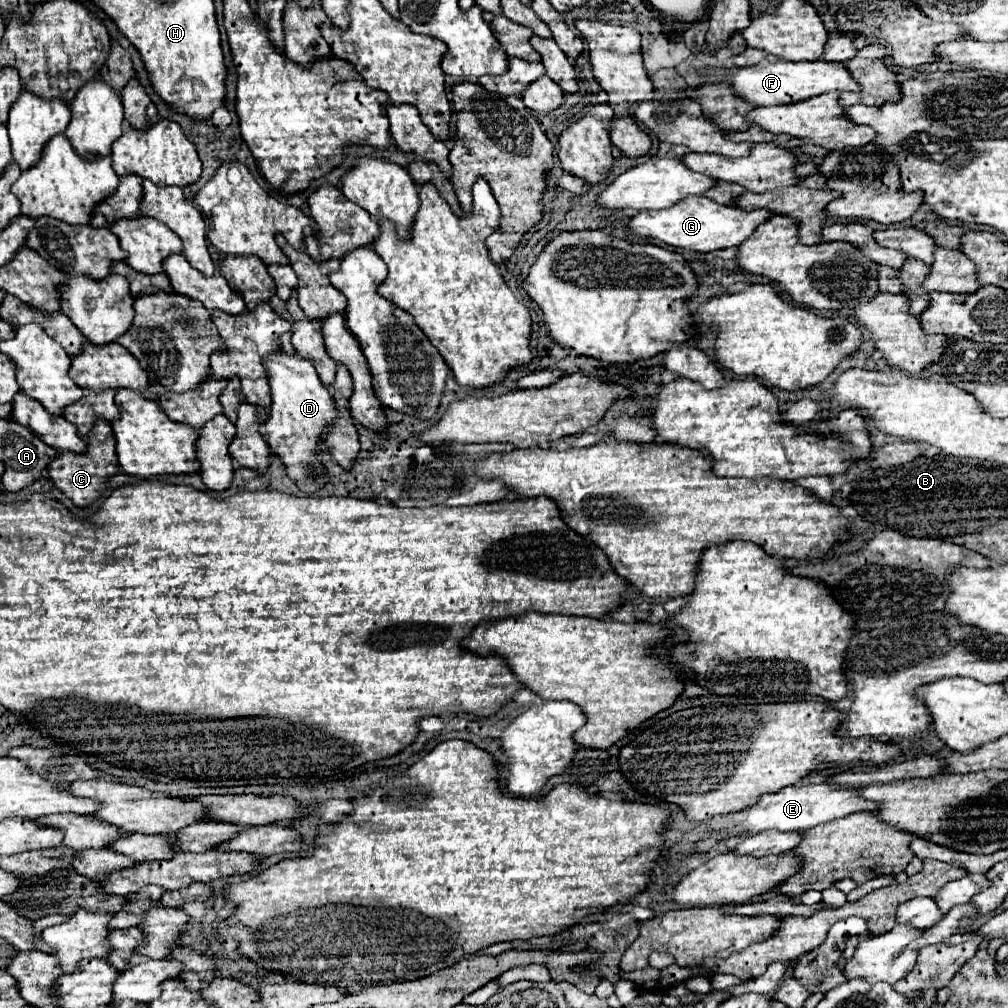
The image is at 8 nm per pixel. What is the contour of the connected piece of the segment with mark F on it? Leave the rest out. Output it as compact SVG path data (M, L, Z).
M819 59L815 63L791 63L791 61L777 61L777 63L769 63L763 61L755 67L743 67L737 69L737 73L731 73L729 69L705 69L707 73L715 73L715 71L725 71L725 79L733 81L733 91L735 95L747 99L749 103L755 105L787 105L787 103L797 103L797 99L811 99L815 95L821 93L829 93L829 91L861 91L859 83L851 77L849 69L845 67L845 63L831 63L825 59Z

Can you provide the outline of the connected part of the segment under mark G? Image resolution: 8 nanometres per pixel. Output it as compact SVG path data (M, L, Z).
M687 197L679 203L675 203L669 209L661 211L641 211L639 215L629 219L629 233L635 237L649 237L659 239L665 245L691 249L699 253L709 253L715 249L727 249L737 247L743 243L757 225L771 219L775 213L767 209L755 209L755 211L743 211L739 207L727 207L719 205L707 197Z

